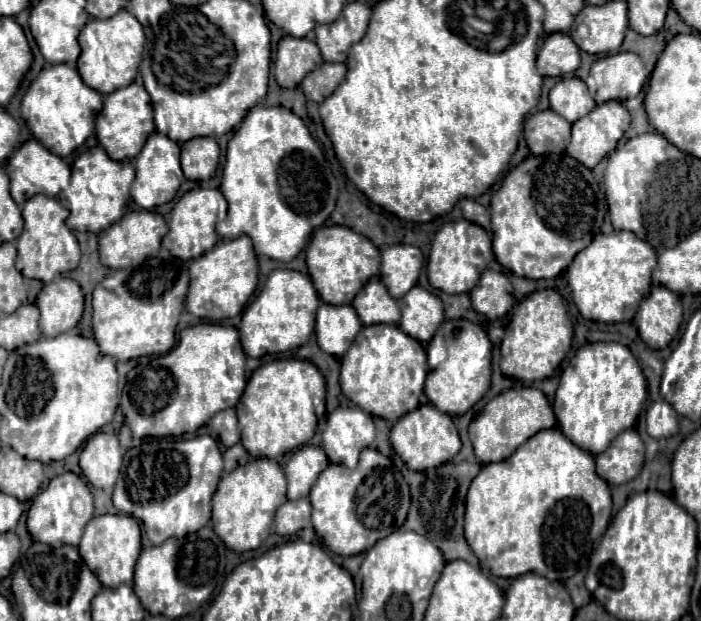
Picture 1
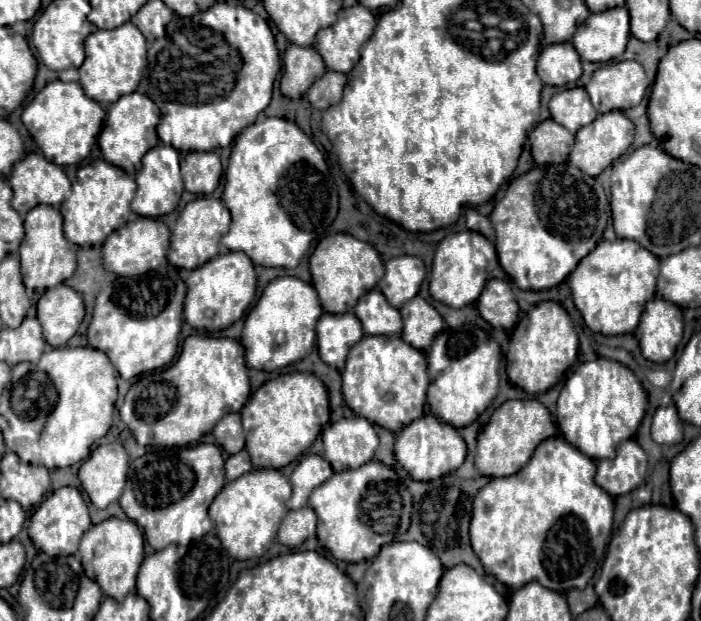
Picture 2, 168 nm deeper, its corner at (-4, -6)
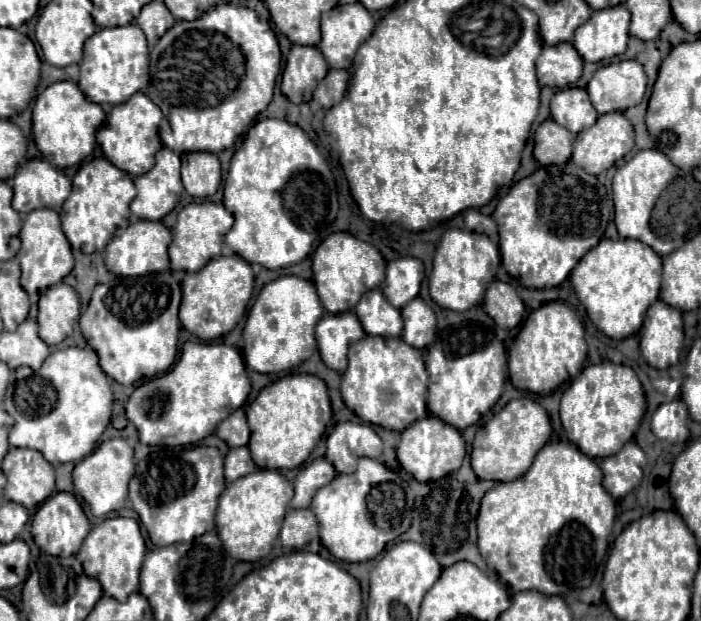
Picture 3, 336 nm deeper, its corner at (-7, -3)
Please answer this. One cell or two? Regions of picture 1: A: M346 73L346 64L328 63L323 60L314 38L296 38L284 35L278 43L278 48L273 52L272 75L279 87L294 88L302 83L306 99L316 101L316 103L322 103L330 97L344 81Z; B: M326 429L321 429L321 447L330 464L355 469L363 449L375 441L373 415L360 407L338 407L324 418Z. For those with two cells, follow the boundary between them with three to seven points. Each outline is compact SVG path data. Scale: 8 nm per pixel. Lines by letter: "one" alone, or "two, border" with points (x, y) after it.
A: two, border (325, 62), (314, 68), (302, 82)
B: one

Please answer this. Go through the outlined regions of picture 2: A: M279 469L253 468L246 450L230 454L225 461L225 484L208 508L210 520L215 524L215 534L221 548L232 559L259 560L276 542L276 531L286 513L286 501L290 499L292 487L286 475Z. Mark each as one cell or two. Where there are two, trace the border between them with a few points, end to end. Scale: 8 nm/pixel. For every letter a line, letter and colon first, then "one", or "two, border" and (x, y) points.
A: two, border (252, 468), (237, 478), (226, 481)

